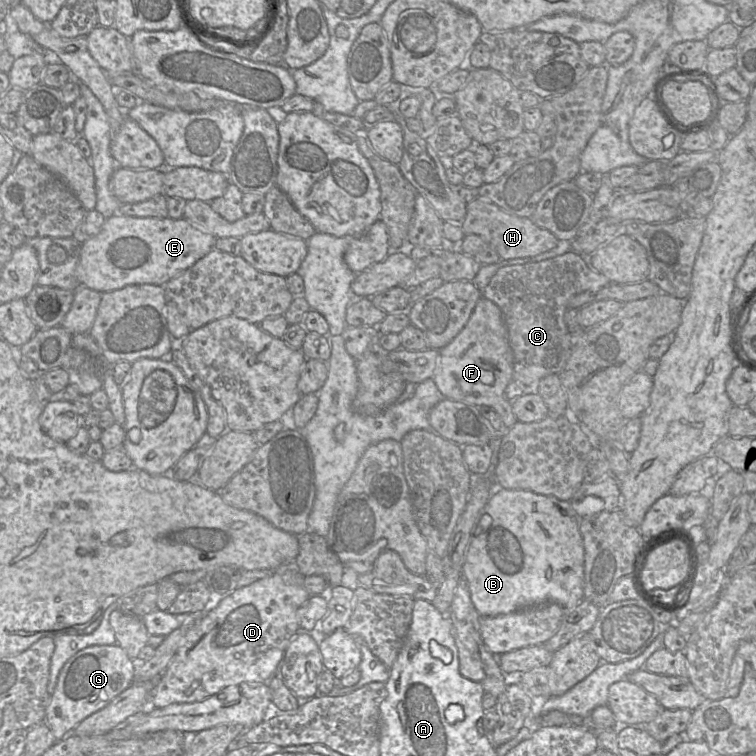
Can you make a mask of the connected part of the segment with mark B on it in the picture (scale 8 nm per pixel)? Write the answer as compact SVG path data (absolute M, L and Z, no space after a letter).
M524 490L494 491L479 514L462 569L481 617L554 602L566 612L584 600L585 550L580 518L570 501Z

